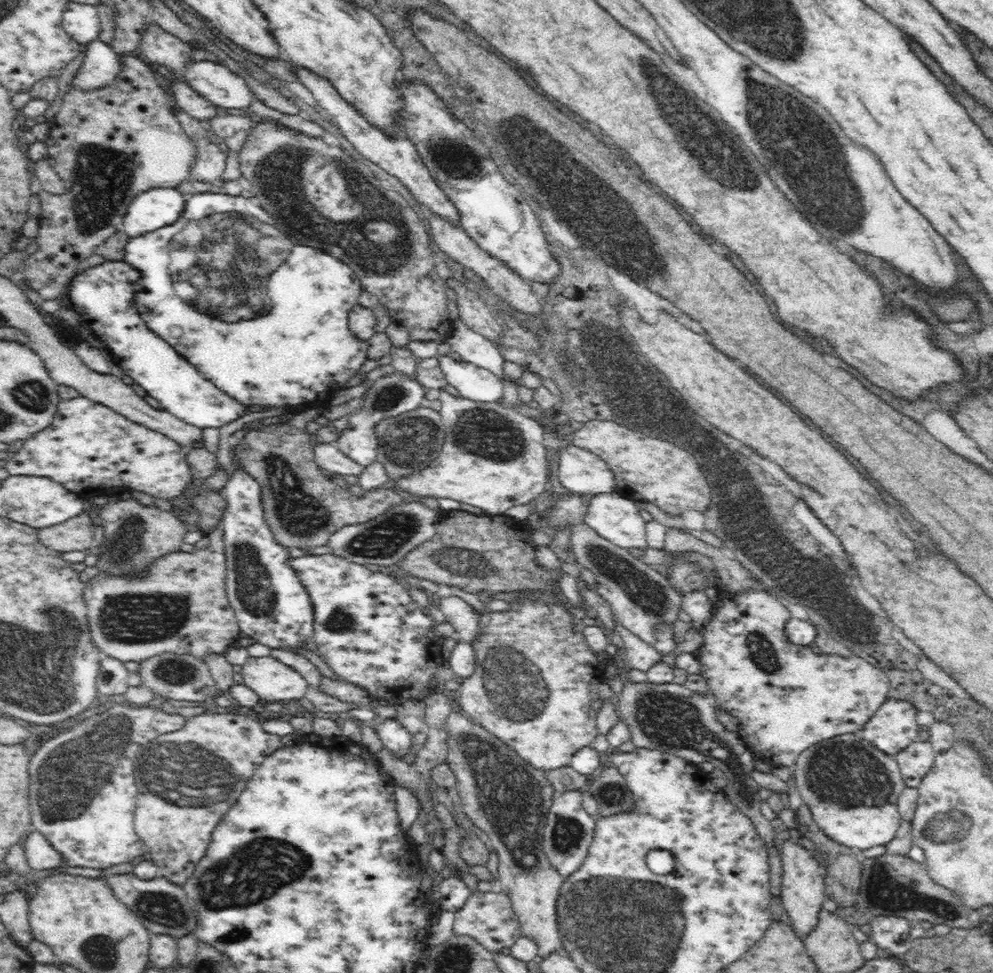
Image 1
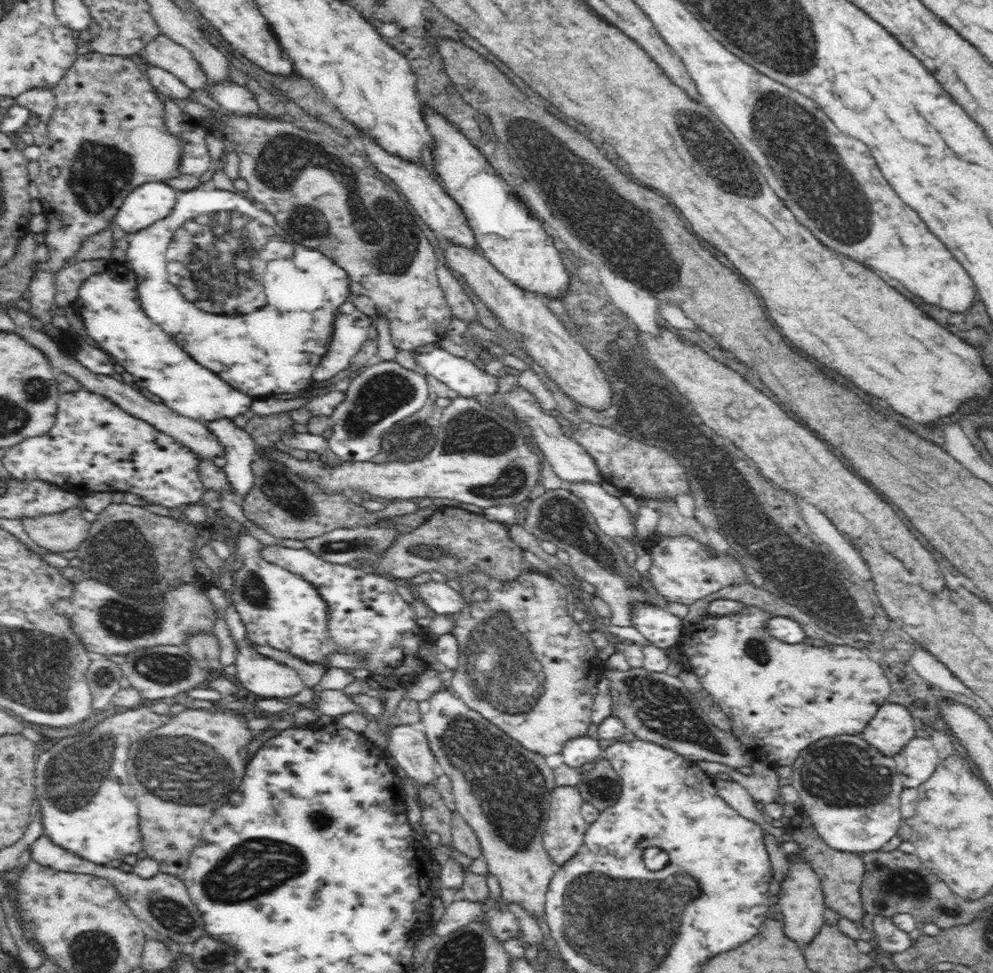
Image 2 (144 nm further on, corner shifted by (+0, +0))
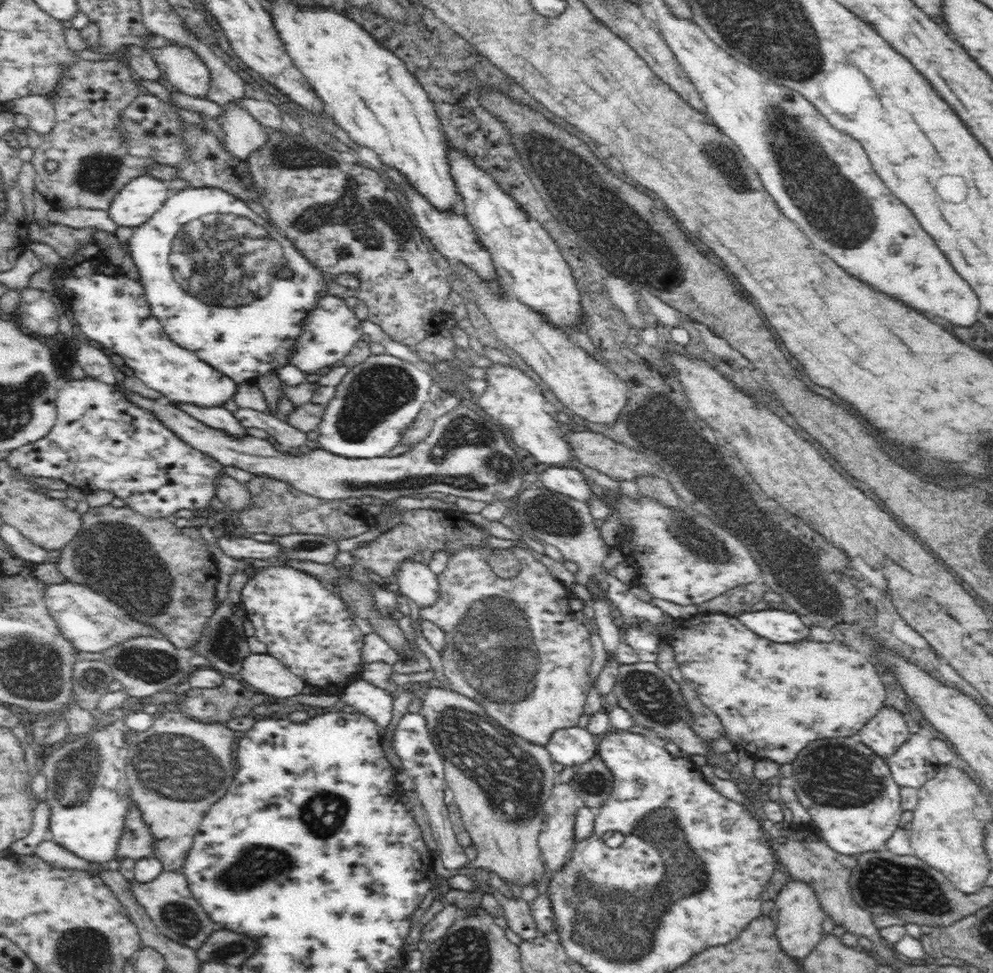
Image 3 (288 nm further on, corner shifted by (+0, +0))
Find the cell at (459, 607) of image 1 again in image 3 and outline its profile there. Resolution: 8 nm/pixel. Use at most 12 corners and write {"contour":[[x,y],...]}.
{"contour":[[402,560],[392,578],[398,594],[436,606],[440,582],[416,560]]}

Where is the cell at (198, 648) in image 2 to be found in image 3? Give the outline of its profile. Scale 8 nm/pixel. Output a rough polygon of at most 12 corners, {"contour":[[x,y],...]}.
{"contour":[[88,506],[58,570],[174,646],[220,580],[196,528]]}

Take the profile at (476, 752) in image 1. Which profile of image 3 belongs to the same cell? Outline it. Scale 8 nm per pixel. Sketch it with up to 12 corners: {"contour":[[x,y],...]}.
{"contour":[[432,684],[422,716],[472,868],[544,884],[556,768],[472,698]]}

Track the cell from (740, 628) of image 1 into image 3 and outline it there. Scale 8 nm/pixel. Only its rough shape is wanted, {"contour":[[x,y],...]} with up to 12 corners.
{"contour":[[674,620],[676,664],[738,752],[858,738],[890,686],[838,642]]}

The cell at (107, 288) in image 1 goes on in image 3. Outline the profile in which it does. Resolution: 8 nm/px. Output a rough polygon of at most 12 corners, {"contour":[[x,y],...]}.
{"contour":[[92,262],[54,270],[80,330],[170,402],[222,406],[236,382],[182,350],[144,290]]}

